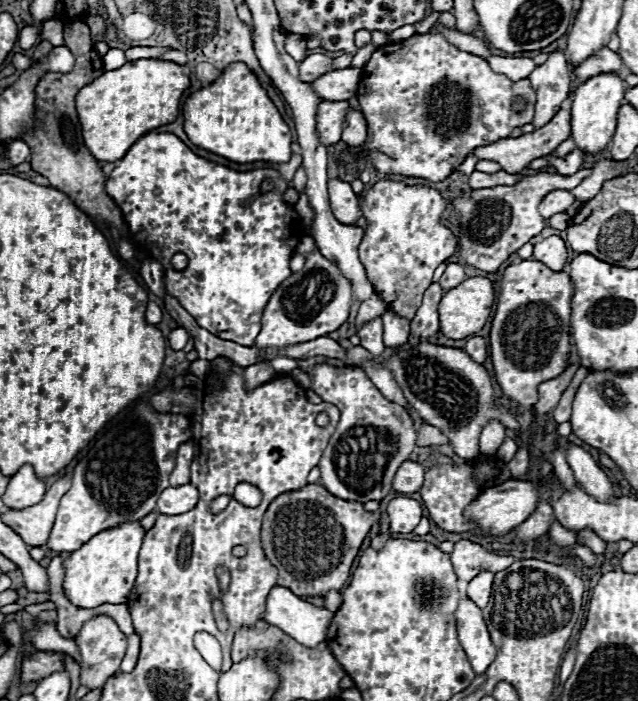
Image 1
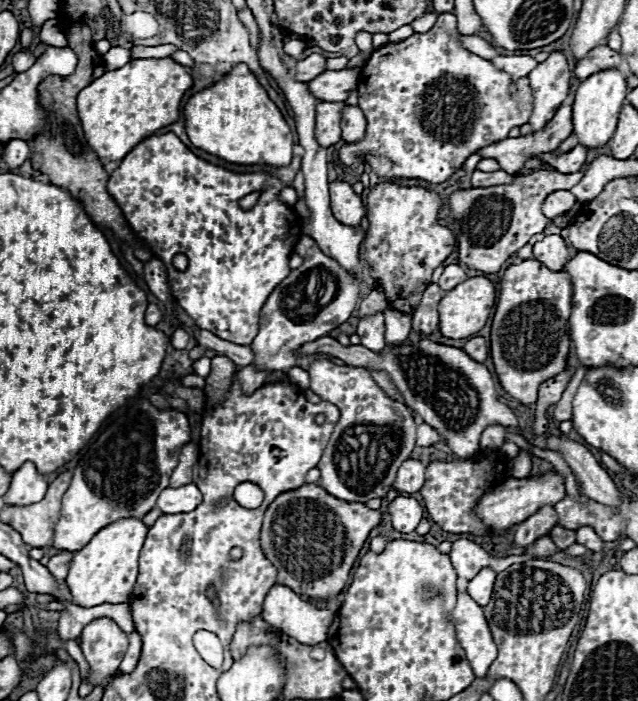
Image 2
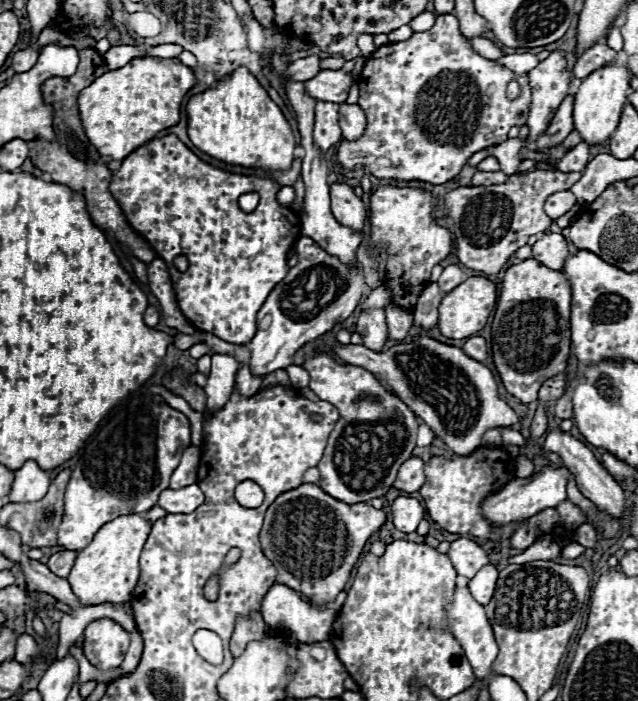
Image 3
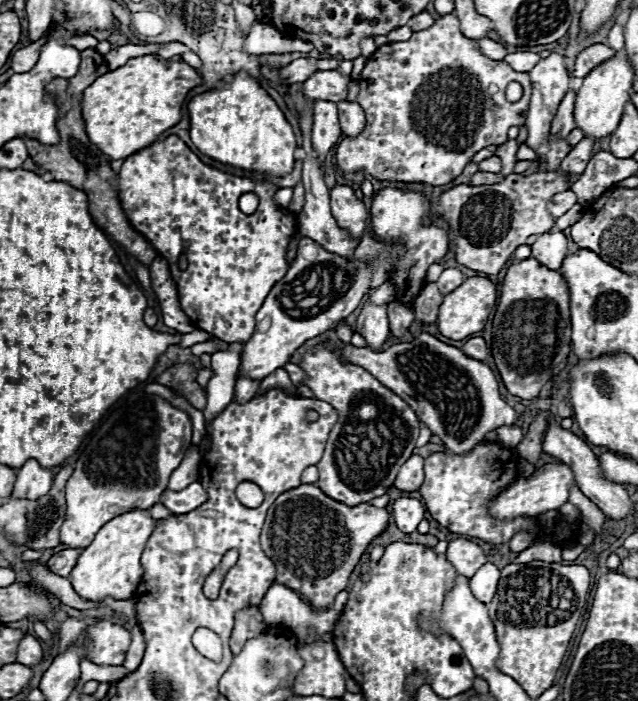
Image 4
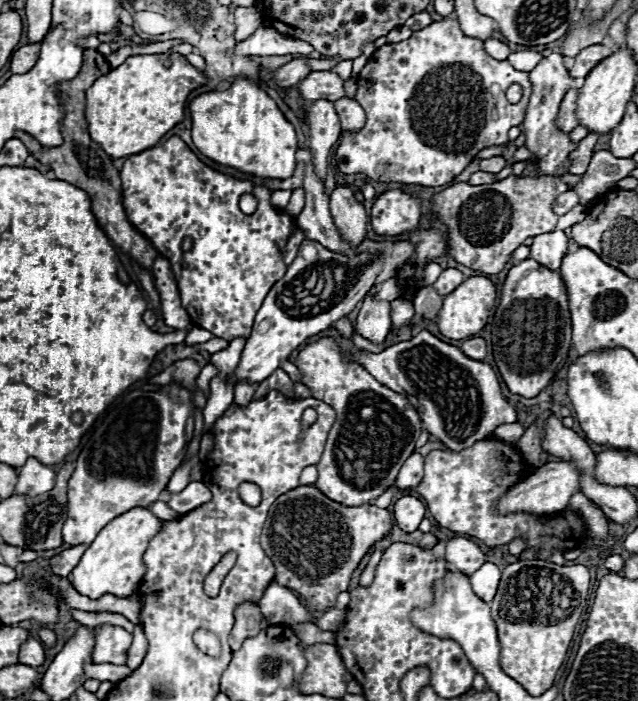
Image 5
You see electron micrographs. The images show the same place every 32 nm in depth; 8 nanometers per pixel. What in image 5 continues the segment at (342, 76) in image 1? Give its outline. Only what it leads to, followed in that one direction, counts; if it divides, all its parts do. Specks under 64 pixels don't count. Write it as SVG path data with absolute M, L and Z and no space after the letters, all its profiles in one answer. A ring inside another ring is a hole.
M310 72L302 82L298 82L300 96L304 100L330 100L336 102L346 96L344 82L336 72Z

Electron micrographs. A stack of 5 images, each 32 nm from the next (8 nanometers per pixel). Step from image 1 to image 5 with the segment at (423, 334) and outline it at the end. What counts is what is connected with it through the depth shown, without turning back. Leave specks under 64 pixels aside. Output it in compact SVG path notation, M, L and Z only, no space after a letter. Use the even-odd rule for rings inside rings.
M424 286L424 288L418 290L418 294L412 300L412 304L414 304L414 310L416 310L416 314L420 318L434 320L438 310L440 310L440 306L442 306L442 300L444 298L434 290L434 286Z

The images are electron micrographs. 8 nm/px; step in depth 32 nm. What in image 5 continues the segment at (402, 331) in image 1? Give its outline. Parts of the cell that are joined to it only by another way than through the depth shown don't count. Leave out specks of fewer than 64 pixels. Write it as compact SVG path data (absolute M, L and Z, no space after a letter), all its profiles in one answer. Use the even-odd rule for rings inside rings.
M394 300L392 304L390 304L390 318L392 318L392 330L400 330L402 326L406 326L406 324L410 324L410 320L412 320L412 316L414 316L414 308L412 308L412 302L408 302L408 300Z

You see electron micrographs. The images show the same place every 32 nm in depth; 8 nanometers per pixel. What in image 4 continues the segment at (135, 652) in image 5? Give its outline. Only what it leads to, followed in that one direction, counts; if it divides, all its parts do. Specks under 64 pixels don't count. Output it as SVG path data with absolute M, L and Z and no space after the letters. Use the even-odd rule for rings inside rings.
M134 626L132 628L132 644L130 644L130 648L126 652L126 660L122 664L128 672L134 672L138 668L138 664L140 664L140 660L144 656L144 648L146 648L146 642L144 642L142 630L138 626Z

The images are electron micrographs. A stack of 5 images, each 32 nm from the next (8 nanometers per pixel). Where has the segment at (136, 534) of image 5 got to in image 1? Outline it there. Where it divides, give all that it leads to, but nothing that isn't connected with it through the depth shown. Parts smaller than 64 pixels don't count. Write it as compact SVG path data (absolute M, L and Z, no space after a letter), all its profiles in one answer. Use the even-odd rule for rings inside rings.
M126 522L90 538L82 548L64 560L64 594L78 608L96 608L100 604L126 604L136 580L136 560L144 540L140 522Z

